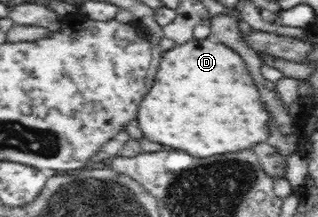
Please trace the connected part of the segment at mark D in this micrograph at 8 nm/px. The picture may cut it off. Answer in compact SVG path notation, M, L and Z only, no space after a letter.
M192 38L182 45L175 45L163 53L154 83L142 98L137 111L137 123L144 137L160 145L182 149L192 157L210 157L222 153L234 153L250 149L256 143L264 143L270 135L268 121L271 114L260 101L260 93L248 75L242 57L230 47L216 40Z

